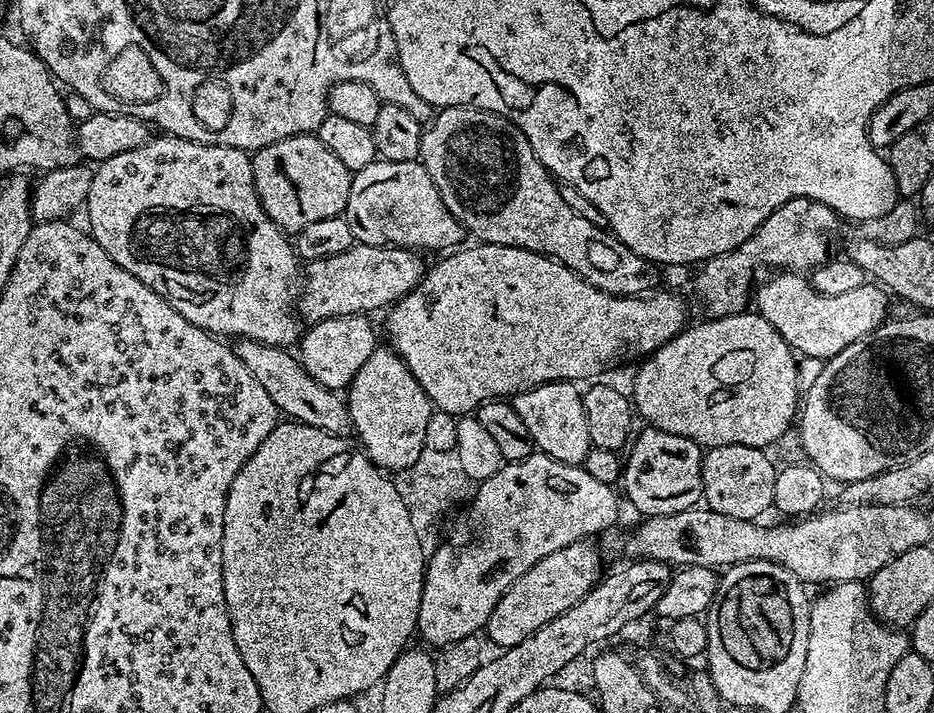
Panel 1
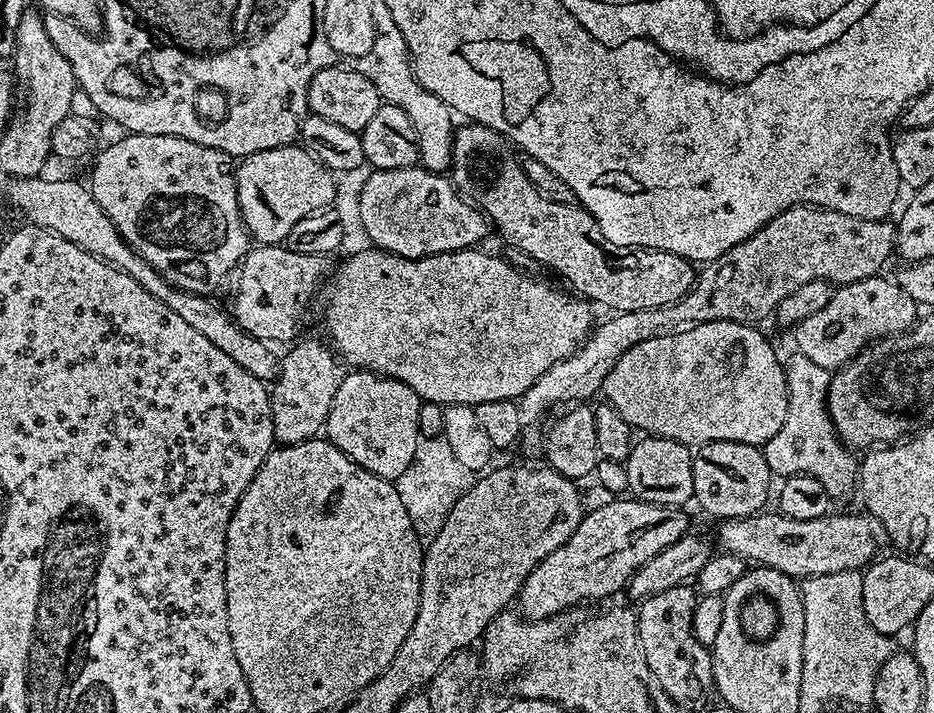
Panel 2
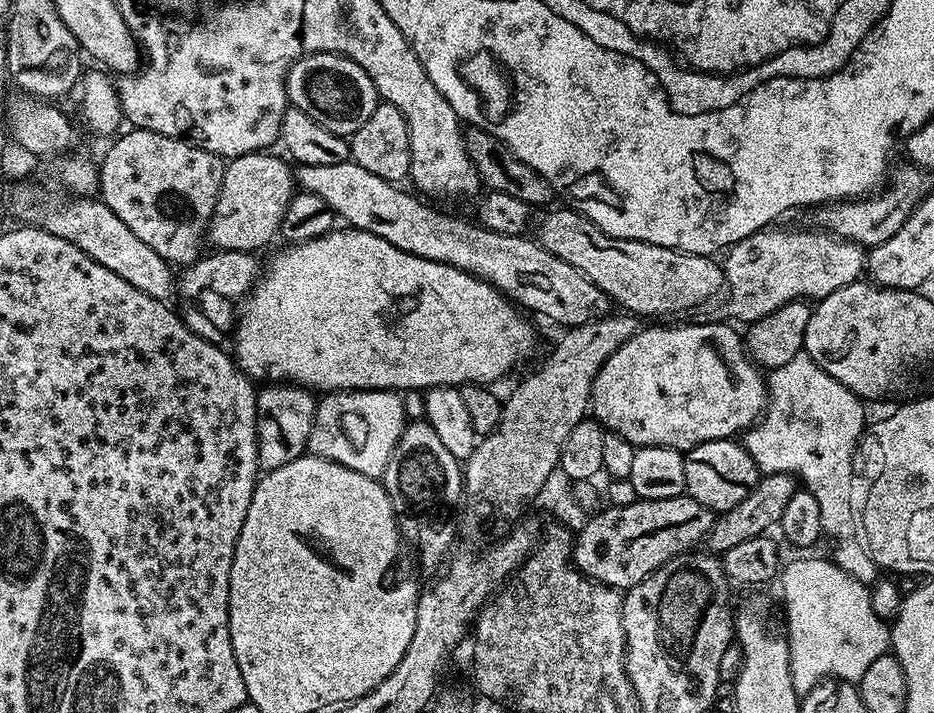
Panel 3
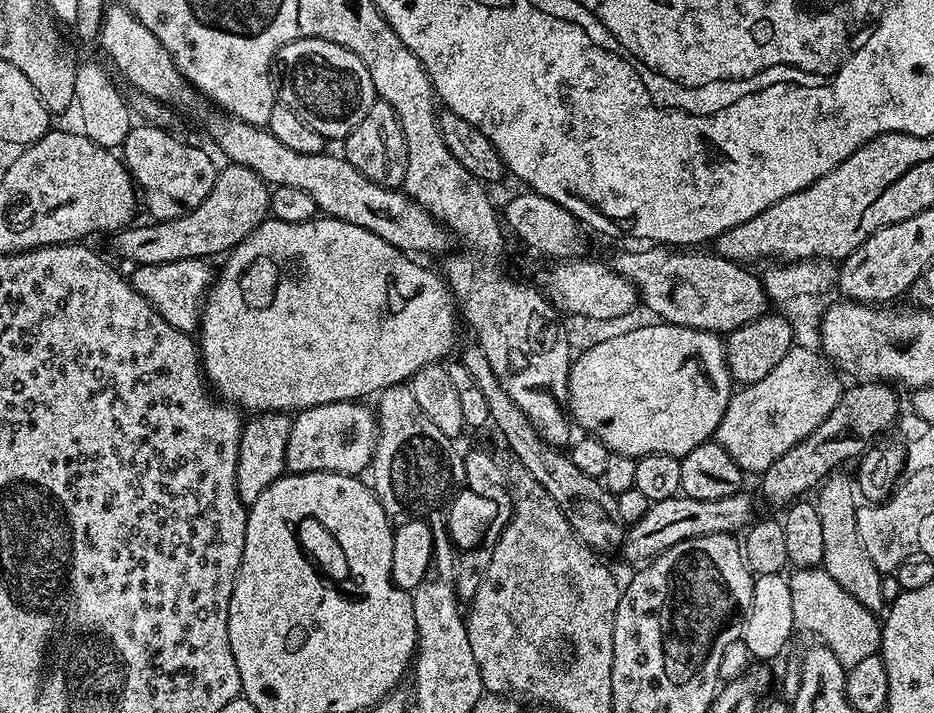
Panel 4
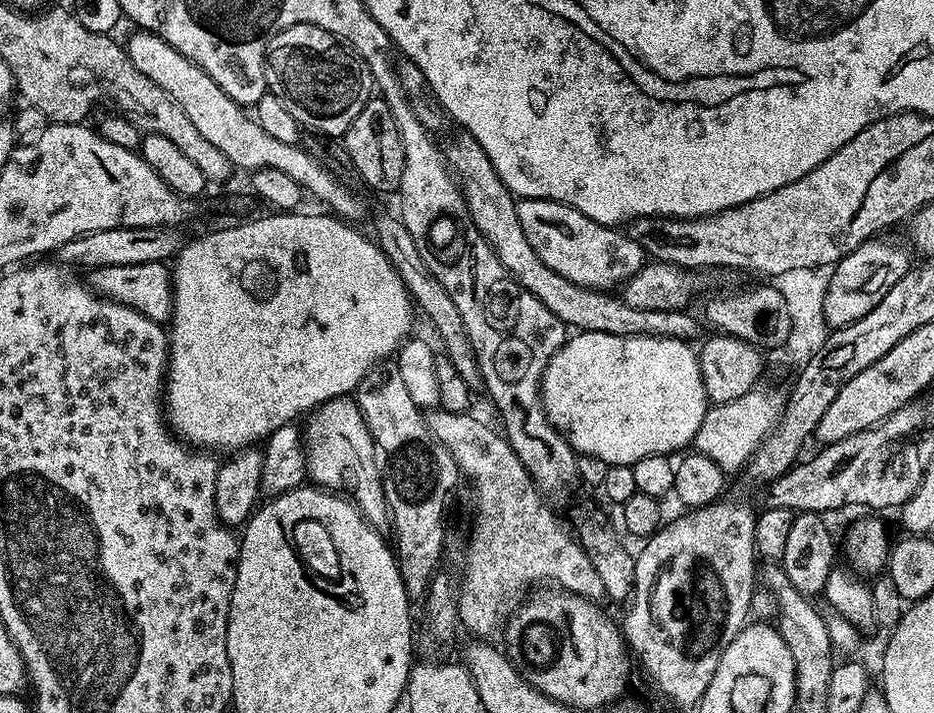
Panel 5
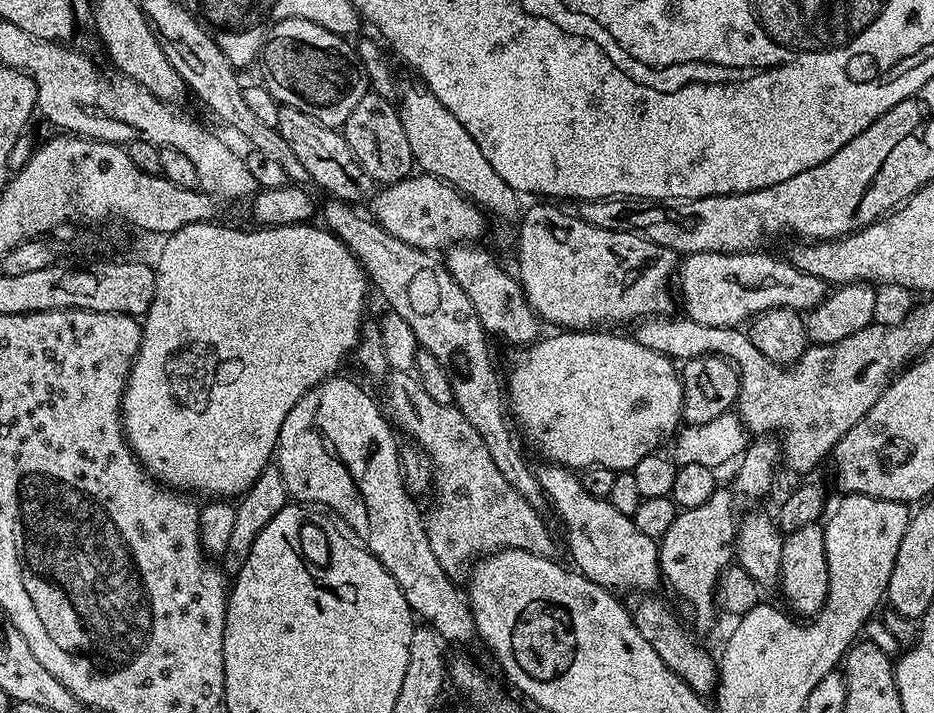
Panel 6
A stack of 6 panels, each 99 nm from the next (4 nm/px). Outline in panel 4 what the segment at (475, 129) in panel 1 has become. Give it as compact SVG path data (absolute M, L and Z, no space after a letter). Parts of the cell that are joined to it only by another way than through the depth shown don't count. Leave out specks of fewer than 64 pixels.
M644 246L641 252L620 252L610 260L611 268L635 286L639 299L665 324L677 324L703 332L727 334L754 322L769 311L770 301L763 279L745 265L716 255L712 250L673 250L668 246Z

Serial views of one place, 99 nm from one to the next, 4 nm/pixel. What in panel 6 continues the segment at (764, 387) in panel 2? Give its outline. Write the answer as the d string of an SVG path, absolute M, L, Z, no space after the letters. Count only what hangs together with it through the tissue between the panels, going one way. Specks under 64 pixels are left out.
M560 330L557 336L545 335L535 342L521 347L520 352L512 360L512 365L508 368L508 380L506 376L506 400L510 405L510 412L517 421L524 420L528 427L528 436L532 439L532 444L544 455L545 461L561 464L563 468L573 470L583 470L589 468L591 464L606 466L617 470L631 470L642 458L655 453L656 448L664 439L671 437L682 424L682 386L680 385L680 372L677 365L667 356L662 356L654 350L646 350L635 338L628 340L624 336L611 336L608 330Z

